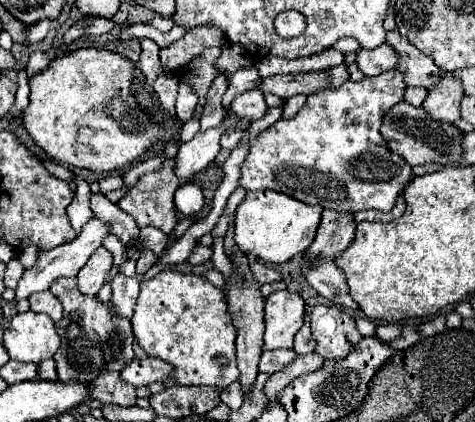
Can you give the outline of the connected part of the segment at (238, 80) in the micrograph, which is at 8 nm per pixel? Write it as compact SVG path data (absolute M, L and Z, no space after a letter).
M251 66L245 70L239 70L237 74L233 74L233 88L231 94L241 94L245 90L251 90L255 86L255 82L259 82L259 72Z

